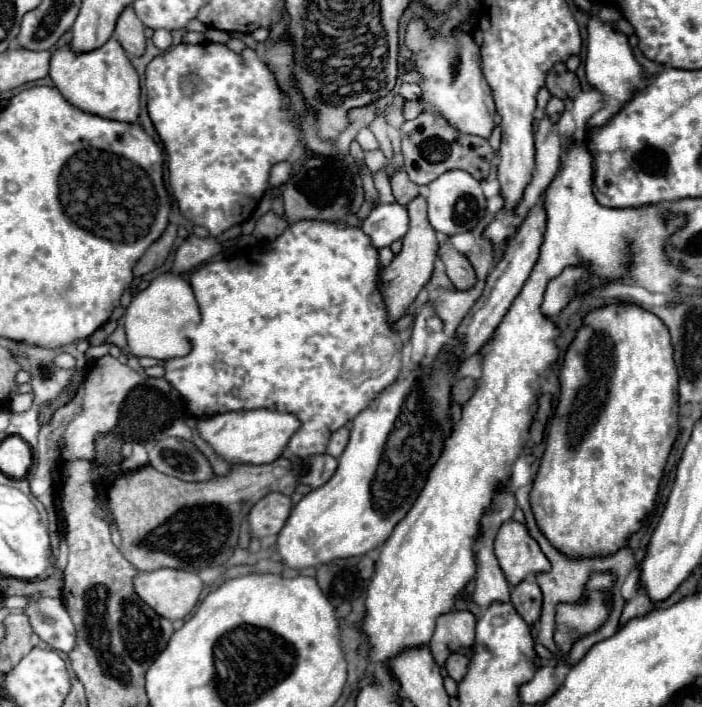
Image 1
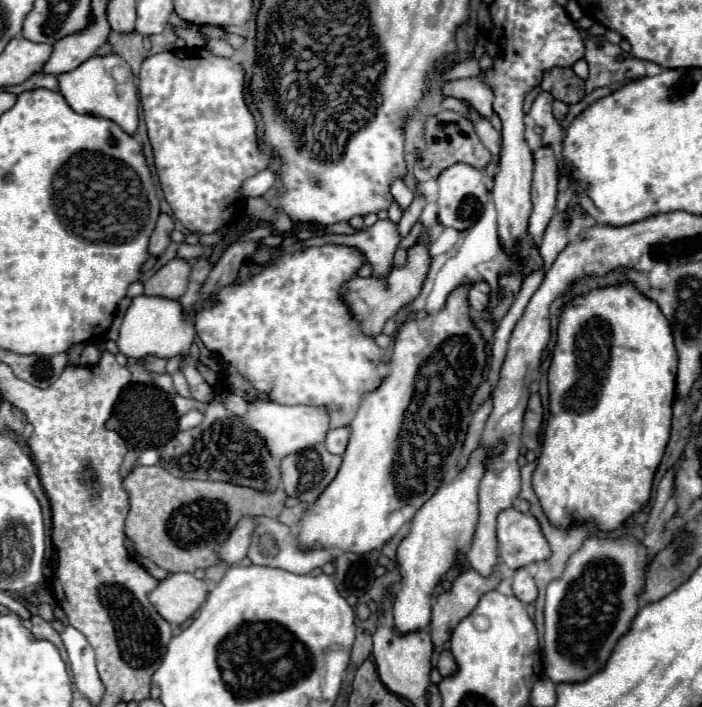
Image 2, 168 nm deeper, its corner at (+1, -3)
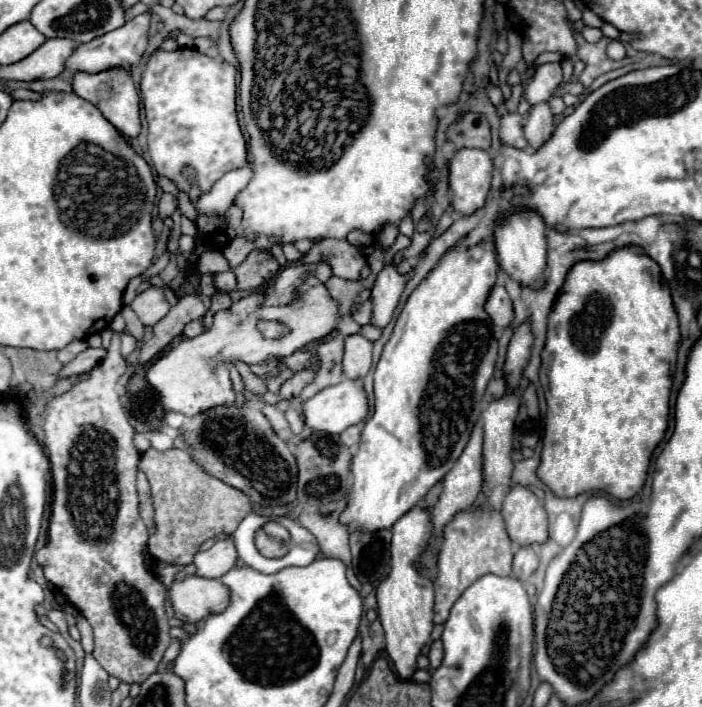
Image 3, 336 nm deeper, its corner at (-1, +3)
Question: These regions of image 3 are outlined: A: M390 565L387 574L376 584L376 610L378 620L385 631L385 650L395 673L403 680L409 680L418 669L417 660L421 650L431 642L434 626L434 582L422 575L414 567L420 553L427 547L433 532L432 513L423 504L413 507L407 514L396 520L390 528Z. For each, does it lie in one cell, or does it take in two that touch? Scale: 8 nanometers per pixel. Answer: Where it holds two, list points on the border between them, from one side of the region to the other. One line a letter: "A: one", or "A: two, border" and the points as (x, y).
A: one

